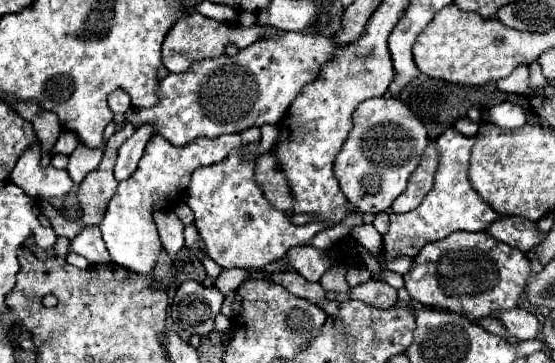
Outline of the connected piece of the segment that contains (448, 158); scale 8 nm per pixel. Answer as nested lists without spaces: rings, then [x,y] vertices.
[[[447,128],[437,138],[437,150],[439,150],[439,168],[435,172],[435,182],[431,192],[423,198],[423,202],[405,214],[391,214],[391,226],[389,232],[383,236],[383,254],[381,258],[393,260],[397,256],[417,256],[421,248],[429,242],[437,242],[447,238],[451,232],[465,230],[465,232],[477,232],[485,230],[493,220],[499,218],[471,188],[467,180],[467,168],[469,168],[469,156],[471,148],[475,144],[473,138],[467,138],[455,128]]]

